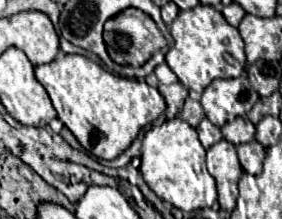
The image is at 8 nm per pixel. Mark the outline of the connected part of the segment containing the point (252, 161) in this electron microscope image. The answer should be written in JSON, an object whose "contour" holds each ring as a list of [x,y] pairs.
{"contour":[[[250,141],[244,145],[238,145],[238,159],[240,165],[246,173],[258,175],[262,171],[262,161],[264,161],[264,147],[258,141]]]}

